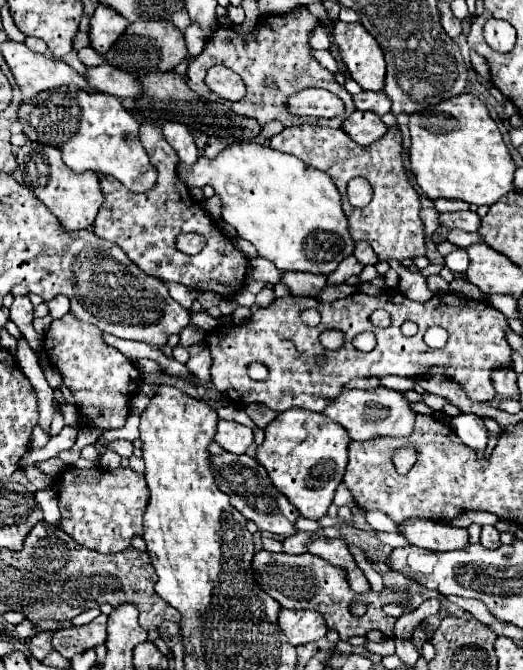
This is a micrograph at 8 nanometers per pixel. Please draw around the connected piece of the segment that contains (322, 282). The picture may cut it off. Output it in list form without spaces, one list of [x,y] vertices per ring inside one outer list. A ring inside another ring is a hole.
[[[285,272],[283,284],[291,288],[293,296],[317,296],[327,286],[327,276],[307,274],[307,272]]]

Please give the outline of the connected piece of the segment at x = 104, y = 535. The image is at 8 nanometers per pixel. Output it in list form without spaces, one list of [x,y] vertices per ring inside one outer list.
[[[101,466],[91,470],[67,468],[61,474],[61,530],[65,530],[75,542],[101,554],[121,552],[131,546],[131,538],[143,532],[143,514],[147,506],[147,484],[143,474],[131,468],[105,470]]]

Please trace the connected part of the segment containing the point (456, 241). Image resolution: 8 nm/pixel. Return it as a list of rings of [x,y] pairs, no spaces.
[[[449,230],[447,232],[447,242],[451,242],[457,248],[467,248],[473,242],[483,242],[483,238],[479,234],[475,234],[475,232],[473,234],[467,234],[463,230]]]

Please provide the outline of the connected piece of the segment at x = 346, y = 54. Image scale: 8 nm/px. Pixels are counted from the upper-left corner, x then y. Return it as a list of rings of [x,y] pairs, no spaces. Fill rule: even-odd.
[[[335,22],[333,36],[349,76],[363,90],[383,90],[385,60],[375,38],[359,22]]]

